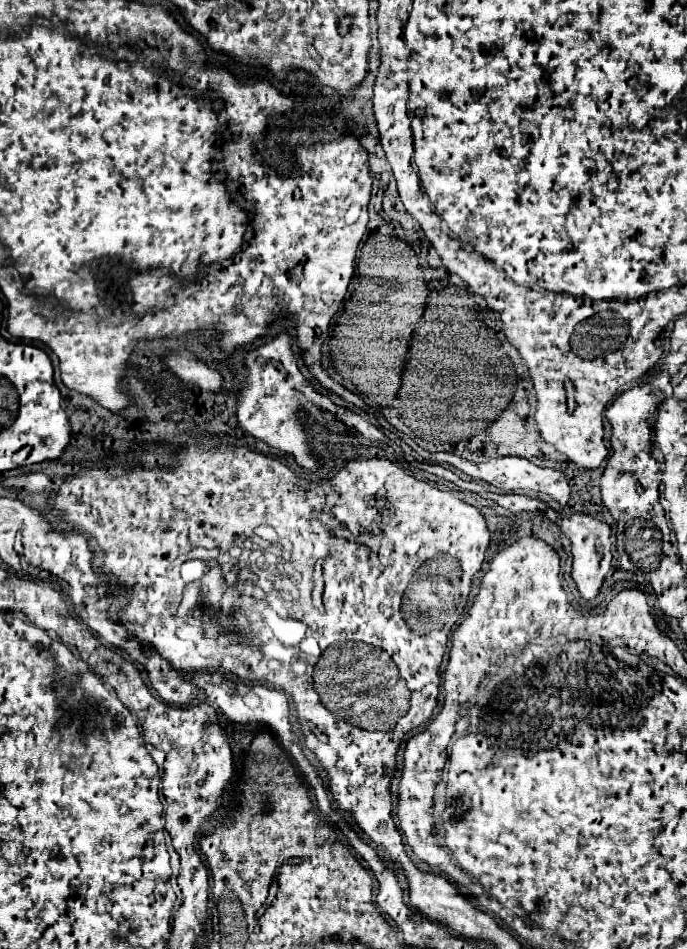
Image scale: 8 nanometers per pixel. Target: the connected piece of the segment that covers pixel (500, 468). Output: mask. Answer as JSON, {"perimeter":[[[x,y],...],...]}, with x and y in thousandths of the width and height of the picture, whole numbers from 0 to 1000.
{"perimeter":[[[592,465],[601,473],[607,473],[607,477],[619,484],[619,486],[627,486],[627,488],[654,488],[659,492],[665,492],[668,496],[674,496],[677,501],[683,501],[686,505],[703,505],[709,509],[718,509],[723,513],[729,513],[732,517],[782,517],[782,519],[793,519],[799,524],[805,524],[808,528],[817,530],[817,534],[822,534],[822,530],[828,528],[828,507],[825,503],[820,501],[820,496],[811,496],[811,494],[799,494],[799,492],[785,492],[779,488],[773,488],[770,484],[764,482],[721,482],[721,484],[712,484],[712,488],[686,488],[662,477],[624,477],[622,473],[613,473],[607,467],[601,465]]]}

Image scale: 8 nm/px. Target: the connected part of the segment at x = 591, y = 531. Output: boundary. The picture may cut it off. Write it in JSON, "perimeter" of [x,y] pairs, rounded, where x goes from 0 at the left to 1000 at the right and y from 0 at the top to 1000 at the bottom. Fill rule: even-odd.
{"perimeter":[[[793,536],[796,545],[808,547],[817,555],[817,560],[831,568],[831,585],[834,585],[834,602],[831,608],[840,614],[840,621],[849,631],[863,631],[881,610],[881,606],[889,600],[889,555],[854,541],[820,541]]]}

